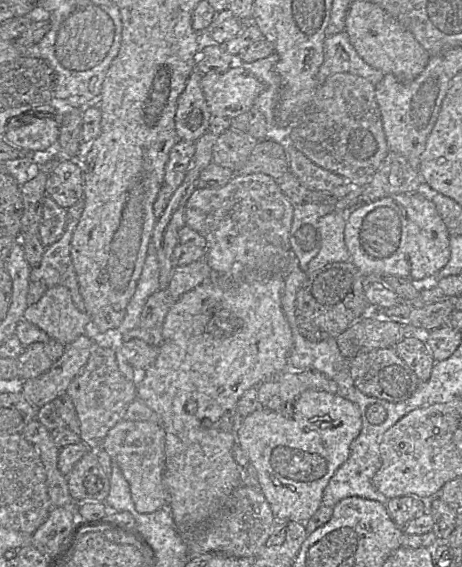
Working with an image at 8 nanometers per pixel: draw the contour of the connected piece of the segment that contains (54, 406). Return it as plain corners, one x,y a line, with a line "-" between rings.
67,393
40,408
37,420
46,427
60,449
82,442
78,415

